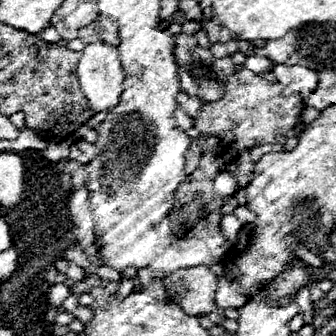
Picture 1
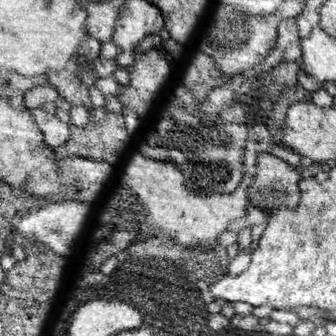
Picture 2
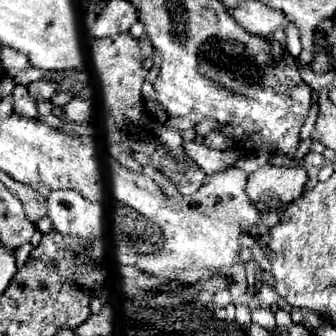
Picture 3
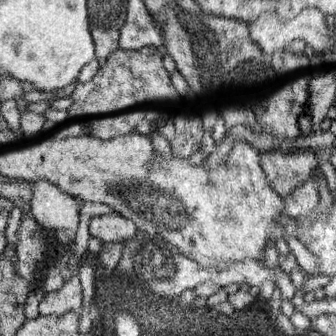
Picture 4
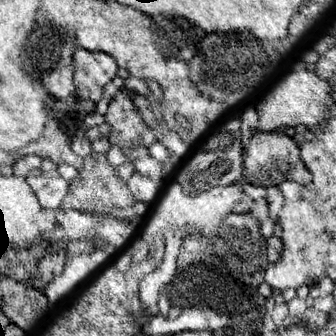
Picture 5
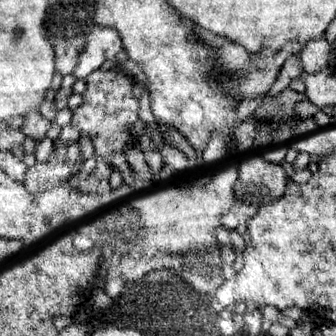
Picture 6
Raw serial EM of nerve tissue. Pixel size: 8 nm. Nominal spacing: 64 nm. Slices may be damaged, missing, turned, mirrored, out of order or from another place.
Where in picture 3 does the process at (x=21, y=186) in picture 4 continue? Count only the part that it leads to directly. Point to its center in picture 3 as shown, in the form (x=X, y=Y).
(x=32, y=197)

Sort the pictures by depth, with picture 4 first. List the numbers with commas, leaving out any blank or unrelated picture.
4, 3, 1, 6, 2, 5

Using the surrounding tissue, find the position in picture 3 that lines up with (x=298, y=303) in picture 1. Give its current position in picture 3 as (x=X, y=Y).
(x=317, y=89)

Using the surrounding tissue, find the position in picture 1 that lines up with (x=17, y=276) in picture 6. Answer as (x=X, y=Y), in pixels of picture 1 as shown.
(x=47, y=72)

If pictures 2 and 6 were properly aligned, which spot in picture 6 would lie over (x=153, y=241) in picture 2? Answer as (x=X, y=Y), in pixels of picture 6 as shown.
(x=146, y=252)

